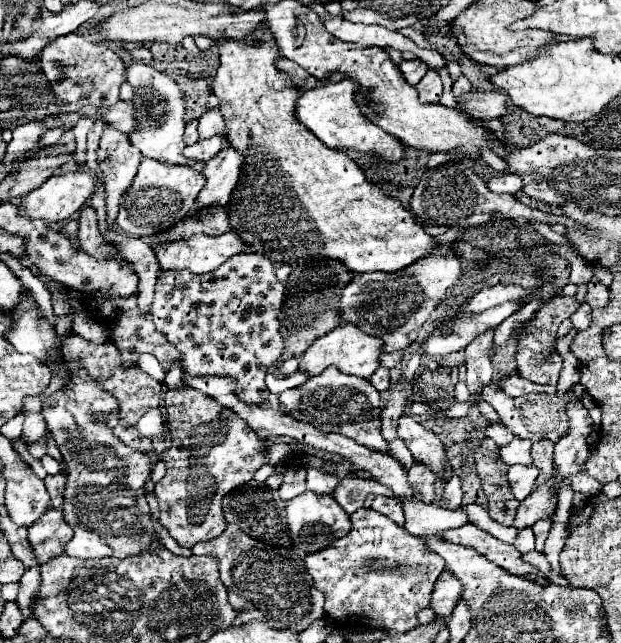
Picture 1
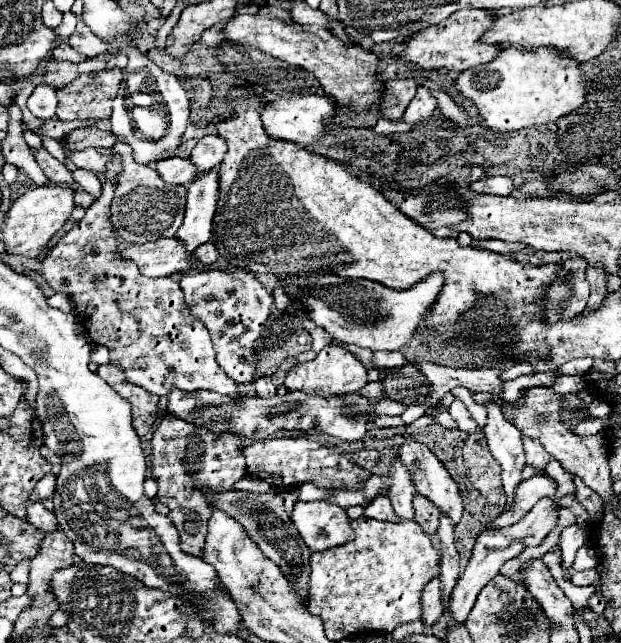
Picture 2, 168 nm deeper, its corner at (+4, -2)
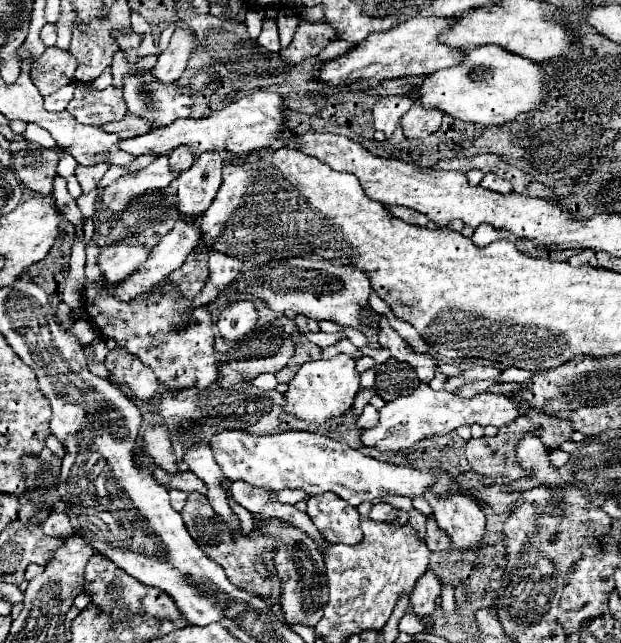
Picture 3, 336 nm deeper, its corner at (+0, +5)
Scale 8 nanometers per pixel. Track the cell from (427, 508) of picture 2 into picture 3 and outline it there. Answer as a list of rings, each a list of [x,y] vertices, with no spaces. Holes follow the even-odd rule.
[[[430,515],[426,519],[426,537],[424,537],[426,545],[430,547],[430,551],[444,551],[448,549],[452,543],[450,543],[450,537],[446,535],[446,531],[442,531],[436,523],[436,519]]]

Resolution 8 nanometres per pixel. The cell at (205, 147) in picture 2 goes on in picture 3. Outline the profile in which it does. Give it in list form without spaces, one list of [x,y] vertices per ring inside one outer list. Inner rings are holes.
[[[204,151],[194,159],[192,167],[178,175],[176,191],[182,217],[198,217],[210,207],[222,183],[222,165],[224,155],[220,151]]]

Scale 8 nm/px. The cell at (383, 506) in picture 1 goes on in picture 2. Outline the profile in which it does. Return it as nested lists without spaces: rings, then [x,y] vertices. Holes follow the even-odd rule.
[[[376,496],[372,500],[372,504],[364,510],[366,518],[374,518],[374,520],[386,520],[386,522],[400,522],[400,518],[394,514],[392,510],[392,502],[386,496]]]

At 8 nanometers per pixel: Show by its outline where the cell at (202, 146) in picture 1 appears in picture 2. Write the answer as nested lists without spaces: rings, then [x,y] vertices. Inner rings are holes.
[[[168,158],[168,160],[160,160],[156,162],[156,172],[158,176],[172,186],[188,186],[192,182],[192,178],[196,176],[194,172],[194,164],[190,164],[190,160],[186,158]]]

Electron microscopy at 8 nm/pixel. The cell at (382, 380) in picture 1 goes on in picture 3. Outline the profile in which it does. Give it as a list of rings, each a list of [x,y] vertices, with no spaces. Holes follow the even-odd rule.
[[[370,387],[370,389],[362,389],[358,395],[356,395],[356,401],[354,401],[354,415],[360,415],[362,413],[362,407],[376,395],[376,389]]]

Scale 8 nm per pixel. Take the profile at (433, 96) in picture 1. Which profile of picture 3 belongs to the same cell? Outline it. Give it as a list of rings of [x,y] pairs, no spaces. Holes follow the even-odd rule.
[[[416,99],[412,109],[402,117],[402,129],[406,137],[424,139],[440,127],[440,121],[442,121],[442,111],[424,109],[422,103]]]

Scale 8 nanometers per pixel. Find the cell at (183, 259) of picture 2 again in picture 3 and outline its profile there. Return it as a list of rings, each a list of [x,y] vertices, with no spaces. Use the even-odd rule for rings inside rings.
[[[110,245],[104,247],[98,263],[102,277],[108,283],[120,283],[130,277],[146,259],[150,257],[150,247],[144,245]]]

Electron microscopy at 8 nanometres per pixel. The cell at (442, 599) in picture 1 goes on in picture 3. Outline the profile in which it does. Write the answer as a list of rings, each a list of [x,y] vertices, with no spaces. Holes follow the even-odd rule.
[[[426,571],[426,575],[422,575],[422,579],[418,579],[418,587],[414,587],[412,595],[410,595],[410,603],[412,603],[412,611],[418,617],[430,617],[434,613],[434,609],[438,607],[436,601],[442,593],[442,581],[436,577],[434,571]]]

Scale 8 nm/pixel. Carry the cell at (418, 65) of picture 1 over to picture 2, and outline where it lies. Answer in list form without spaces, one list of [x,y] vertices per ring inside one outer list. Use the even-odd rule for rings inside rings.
[[[394,78],[390,82],[386,82],[384,88],[384,96],[380,102],[380,116],[390,120],[390,122],[398,122],[406,110],[406,106],[410,104],[410,100],[416,94],[416,80],[412,78]]]

